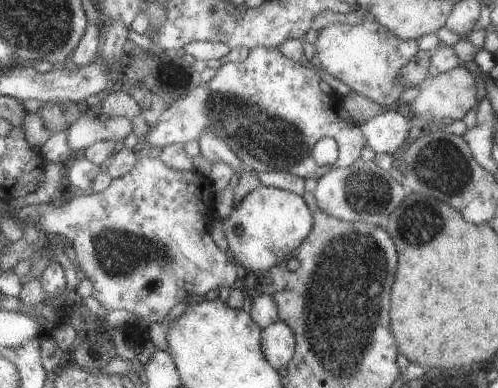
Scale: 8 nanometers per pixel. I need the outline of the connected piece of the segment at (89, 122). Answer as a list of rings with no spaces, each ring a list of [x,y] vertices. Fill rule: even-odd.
[[[94,105],[84,106],[78,120],[66,131],[67,145],[76,151],[85,151],[104,139],[123,141],[133,133],[133,122],[129,118],[108,119],[101,117]]]

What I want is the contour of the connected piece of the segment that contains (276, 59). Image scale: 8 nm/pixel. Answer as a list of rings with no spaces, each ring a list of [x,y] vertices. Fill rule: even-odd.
[[[256,47],[250,50],[249,57],[244,61],[222,62],[217,74],[208,84],[194,88],[191,93],[173,102],[157,126],[149,130],[146,141],[159,152],[170,145],[195,141],[199,144],[201,136],[211,130],[241,158],[245,168],[251,172],[291,172],[305,180],[310,178],[318,182],[325,174],[332,172],[333,168],[351,167],[356,164],[363,148],[367,147],[367,140],[359,126],[341,118],[337,104],[333,102],[335,98],[335,94],[325,94],[321,90],[321,78],[317,76],[317,72],[284,56],[279,47]],[[323,136],[336,139],[340,156],[336,164],[319,167],[311,156],[311,150]]]

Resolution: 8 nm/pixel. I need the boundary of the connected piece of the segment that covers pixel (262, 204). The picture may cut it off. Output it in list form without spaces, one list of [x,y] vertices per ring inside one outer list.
[[[262,185],[225,217],[225,233],[233,259],[257,274],[271,271],[292,257],[316,225],[315,212],[309,210],[303,196],[276,187]]]

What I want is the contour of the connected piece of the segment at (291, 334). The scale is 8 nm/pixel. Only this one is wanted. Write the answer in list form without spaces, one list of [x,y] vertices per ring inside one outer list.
[[[281,319],[264,329],[262,342],[265,357],[277,369],[287,368],[296,355],[296,333]]]

